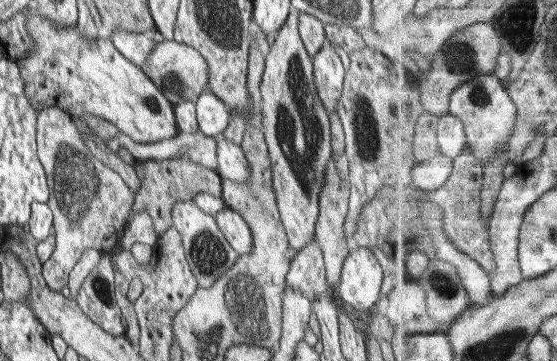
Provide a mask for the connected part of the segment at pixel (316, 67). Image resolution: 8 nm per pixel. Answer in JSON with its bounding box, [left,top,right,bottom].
[312,41,344,113]

